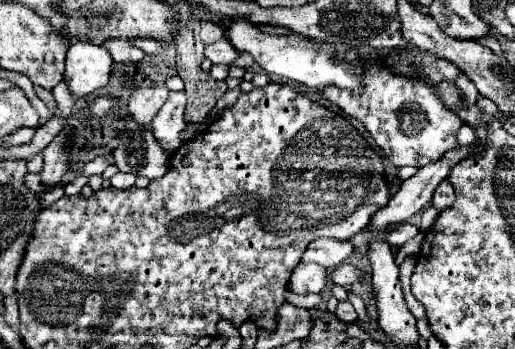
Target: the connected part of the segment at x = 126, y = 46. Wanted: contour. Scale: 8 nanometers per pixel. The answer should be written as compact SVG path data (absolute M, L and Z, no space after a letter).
M108 40L104 42L104 46L108 48L108 52L112 52L114 62L142 62L142 58L146 56L140 48L134 48L134 44L130 40Z

